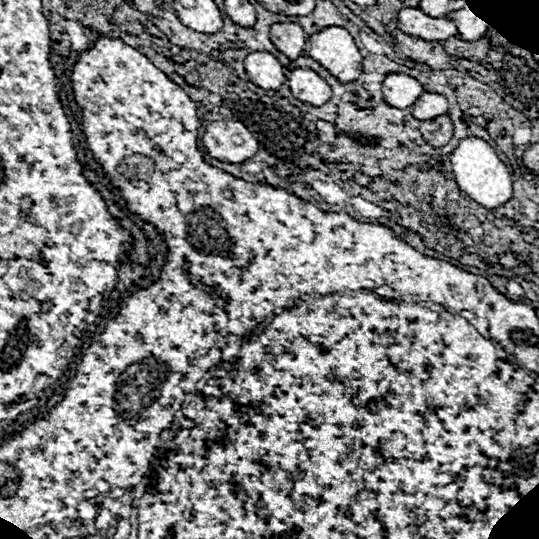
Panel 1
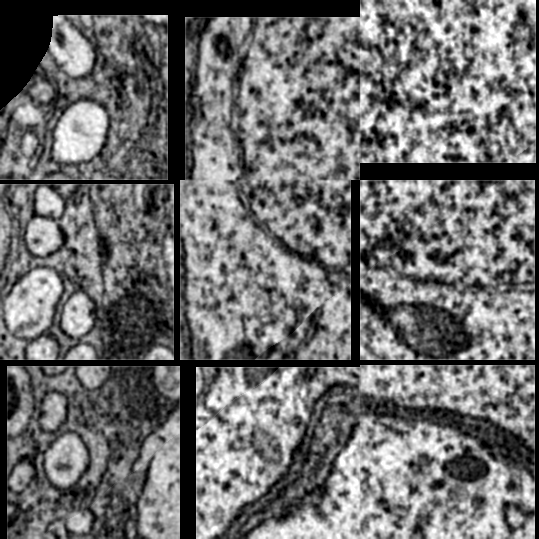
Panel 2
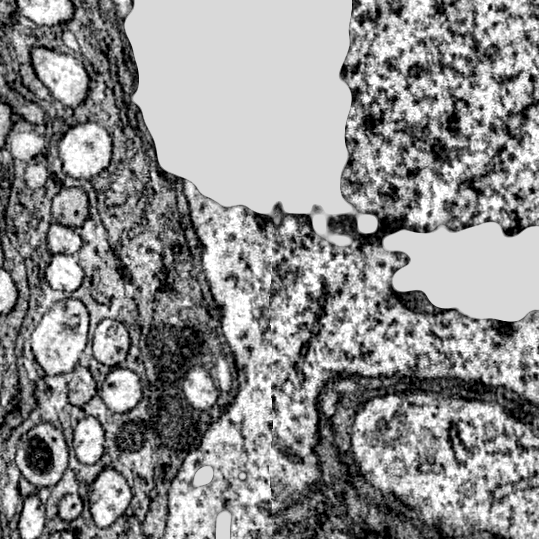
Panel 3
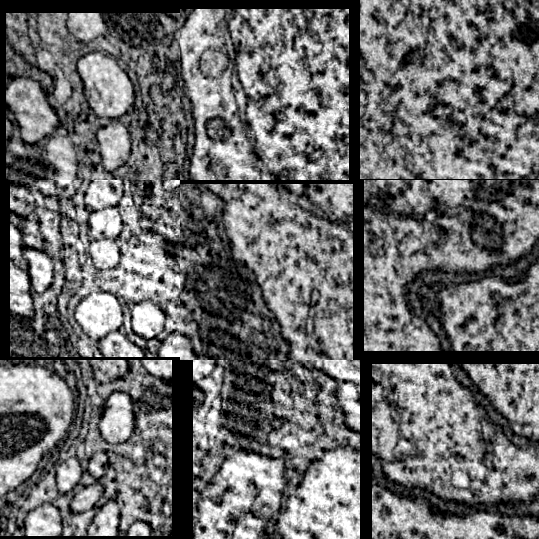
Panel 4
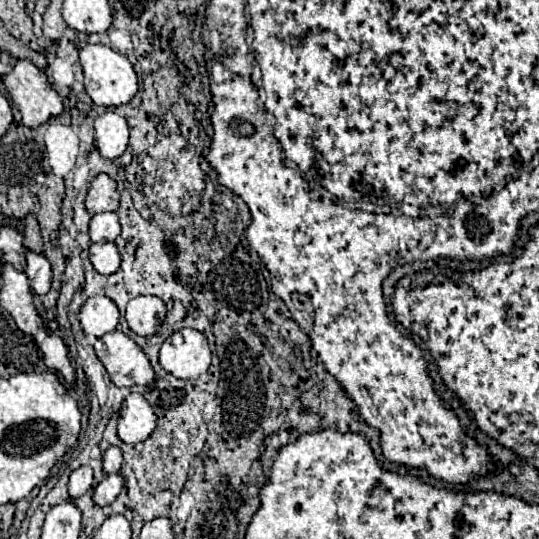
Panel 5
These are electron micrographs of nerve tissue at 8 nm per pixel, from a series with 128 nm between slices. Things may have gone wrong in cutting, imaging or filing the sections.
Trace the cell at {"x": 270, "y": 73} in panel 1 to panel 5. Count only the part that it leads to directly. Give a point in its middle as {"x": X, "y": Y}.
{"x": 187, "y": 355}

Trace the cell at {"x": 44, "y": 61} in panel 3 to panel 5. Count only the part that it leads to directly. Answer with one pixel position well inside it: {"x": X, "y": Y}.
{"x": 110, "y": 79}

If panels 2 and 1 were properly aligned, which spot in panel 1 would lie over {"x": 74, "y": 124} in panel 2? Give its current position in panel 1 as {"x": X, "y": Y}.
{"x": 492, "y": 180}

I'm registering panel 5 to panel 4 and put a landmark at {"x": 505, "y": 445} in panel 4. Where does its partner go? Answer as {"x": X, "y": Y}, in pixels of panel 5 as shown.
{"x": 493, "y": 441}

